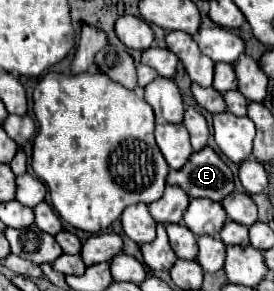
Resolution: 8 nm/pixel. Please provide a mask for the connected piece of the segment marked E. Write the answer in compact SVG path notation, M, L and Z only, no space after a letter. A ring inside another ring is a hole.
M212 147L192 153L182 169L168 173L166 181L182 187L192 199L206 197L222 201L234 191L234 175Z

